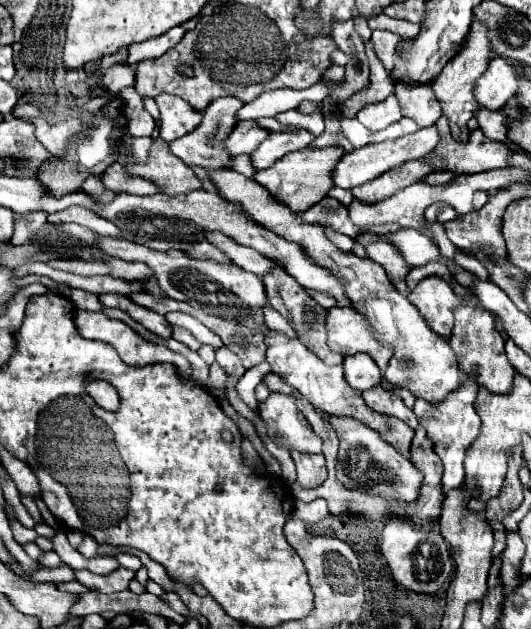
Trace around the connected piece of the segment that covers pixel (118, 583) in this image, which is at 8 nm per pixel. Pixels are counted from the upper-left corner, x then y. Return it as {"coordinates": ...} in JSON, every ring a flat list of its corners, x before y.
{"coordinates":[[119,566,117,570,113,570,107,576,99,576,99,574,93,574,89,570,74,570,74,573,76,580,81,584,95,588,97,592,105,592,105,594,127,590,129,582,135,578,135,570,127,570,123,566]]}

